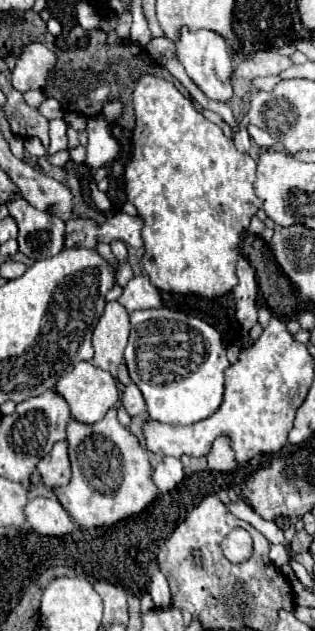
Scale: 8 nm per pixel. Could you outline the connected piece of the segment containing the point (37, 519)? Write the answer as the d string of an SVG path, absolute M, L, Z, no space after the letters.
M36 497L26 505L26 517L32 529L40 535L64 537L76 529L68 511L60 505L58 499Z

